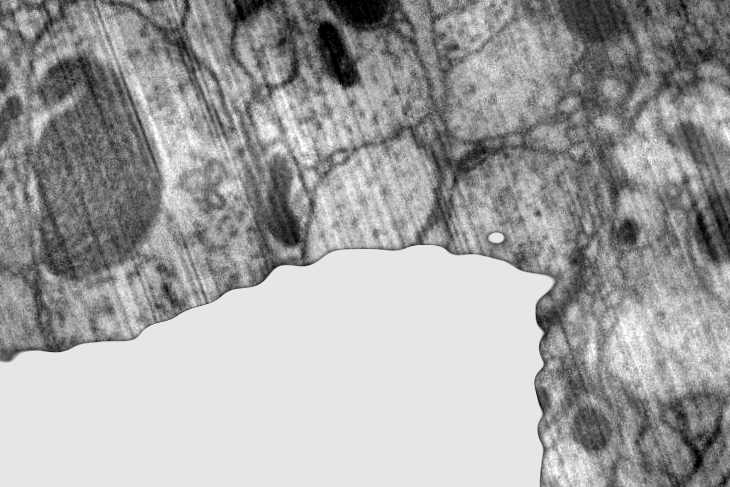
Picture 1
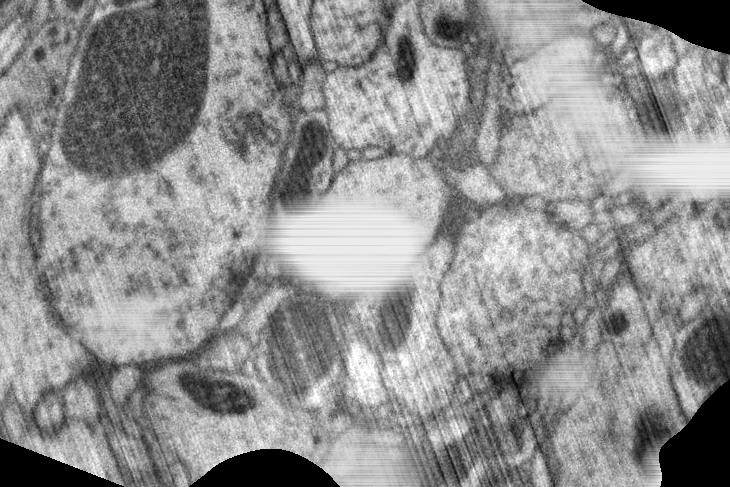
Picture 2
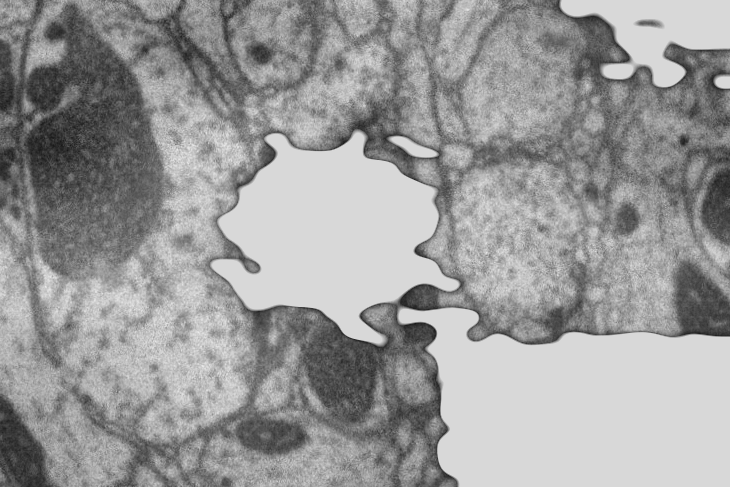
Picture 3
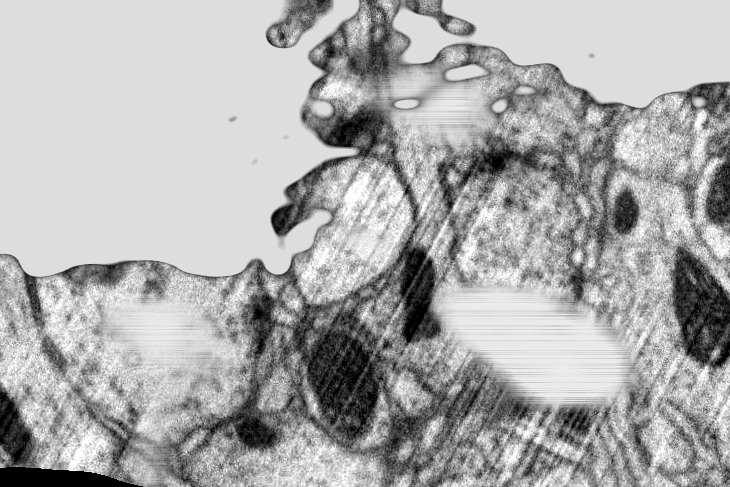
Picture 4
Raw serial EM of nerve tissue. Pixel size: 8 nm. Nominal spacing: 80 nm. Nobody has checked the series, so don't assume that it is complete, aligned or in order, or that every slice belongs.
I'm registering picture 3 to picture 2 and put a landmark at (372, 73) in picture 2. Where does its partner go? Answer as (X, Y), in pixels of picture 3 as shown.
(310, 82)

